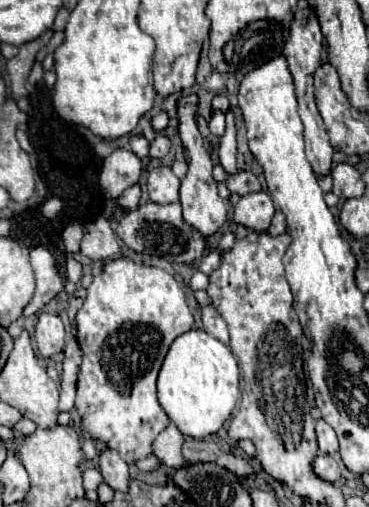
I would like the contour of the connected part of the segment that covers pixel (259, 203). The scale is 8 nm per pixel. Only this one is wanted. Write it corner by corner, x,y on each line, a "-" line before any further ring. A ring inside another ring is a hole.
264,191
248,193
234,205
234,221
250,231
266,231
274,215
272,197

